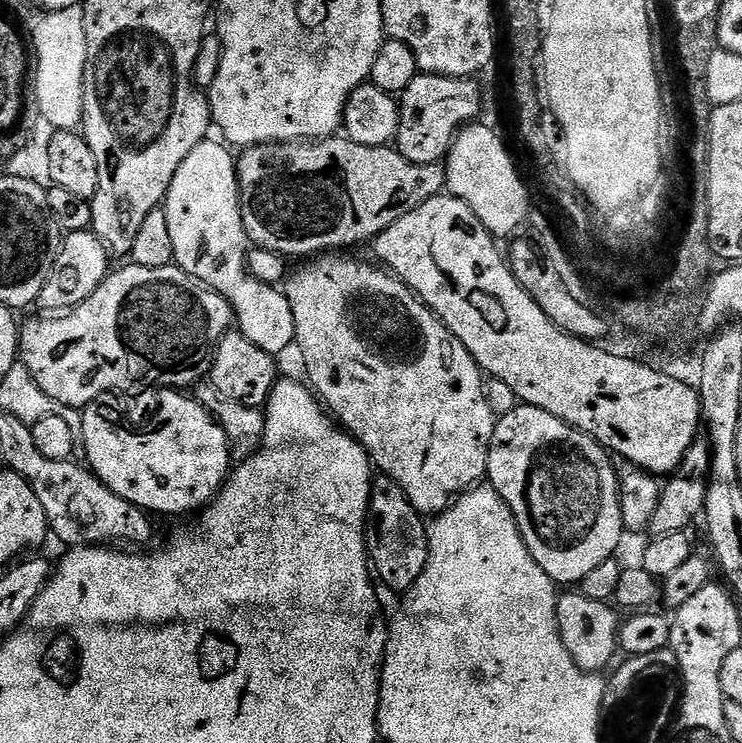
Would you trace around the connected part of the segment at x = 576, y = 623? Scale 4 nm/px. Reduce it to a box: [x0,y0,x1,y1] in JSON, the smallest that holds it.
[556,590,621,673]

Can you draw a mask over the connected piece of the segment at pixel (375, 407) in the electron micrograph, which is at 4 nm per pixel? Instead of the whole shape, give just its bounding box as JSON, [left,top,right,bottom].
[282,254,498,518]

